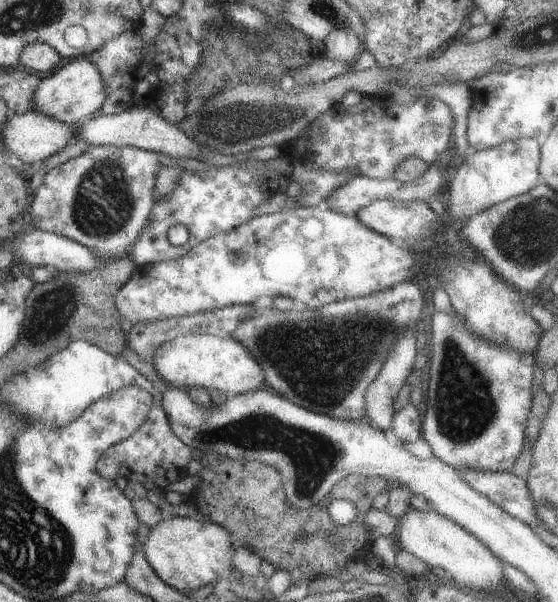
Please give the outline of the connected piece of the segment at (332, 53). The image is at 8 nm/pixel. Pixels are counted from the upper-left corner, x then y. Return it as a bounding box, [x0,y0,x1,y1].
[322,26,361,65]

